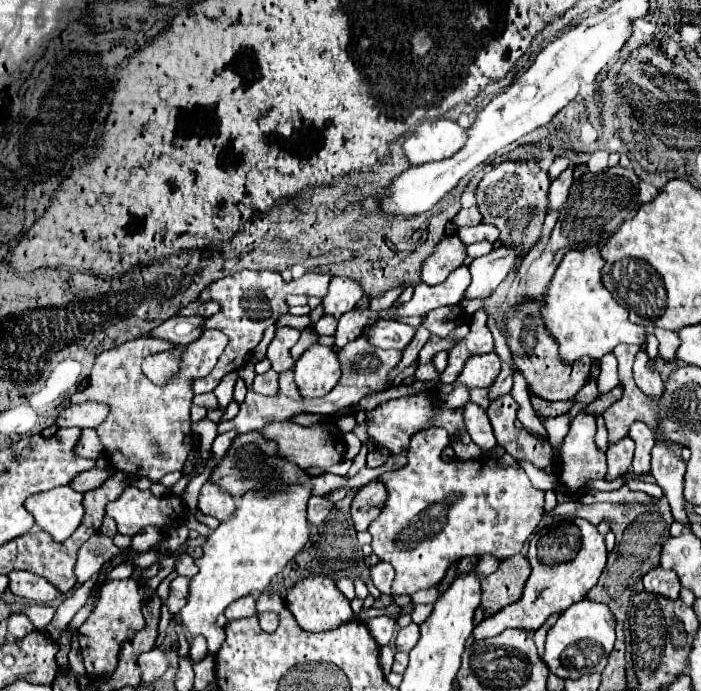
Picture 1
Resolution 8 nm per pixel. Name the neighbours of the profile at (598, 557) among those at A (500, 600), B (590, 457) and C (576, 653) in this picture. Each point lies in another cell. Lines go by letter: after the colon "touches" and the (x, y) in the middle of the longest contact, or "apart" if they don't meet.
A: touches (522, 588)
B: apart
C: touches (572, 604)

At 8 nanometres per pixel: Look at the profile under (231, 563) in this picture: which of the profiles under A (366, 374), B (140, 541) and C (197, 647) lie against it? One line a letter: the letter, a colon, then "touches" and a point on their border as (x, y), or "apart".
A: apart
B: apart
C: touches (205, 639)

